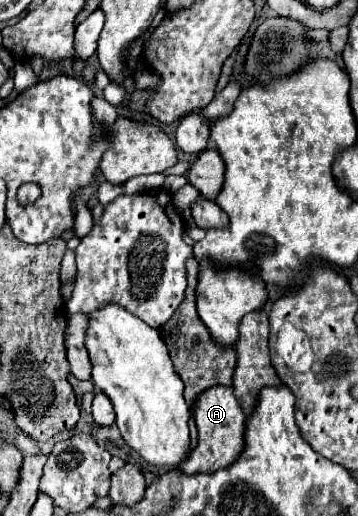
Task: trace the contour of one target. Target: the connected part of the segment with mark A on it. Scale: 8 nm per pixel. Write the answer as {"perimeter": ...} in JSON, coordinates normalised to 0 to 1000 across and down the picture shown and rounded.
{"perimeter":[[[603,746],[603,750],[581,750],[581,758],[564,758],[536,785],[536,804],[553,828],[553,862],[531,874],[525,893],[503,897],[497,909],[520,921],[547,921],[547,917],[598,917],[654,897],[682,866],[687,804],[676,800],[676,789],[665,785],[648,762],[648,750]]]}

